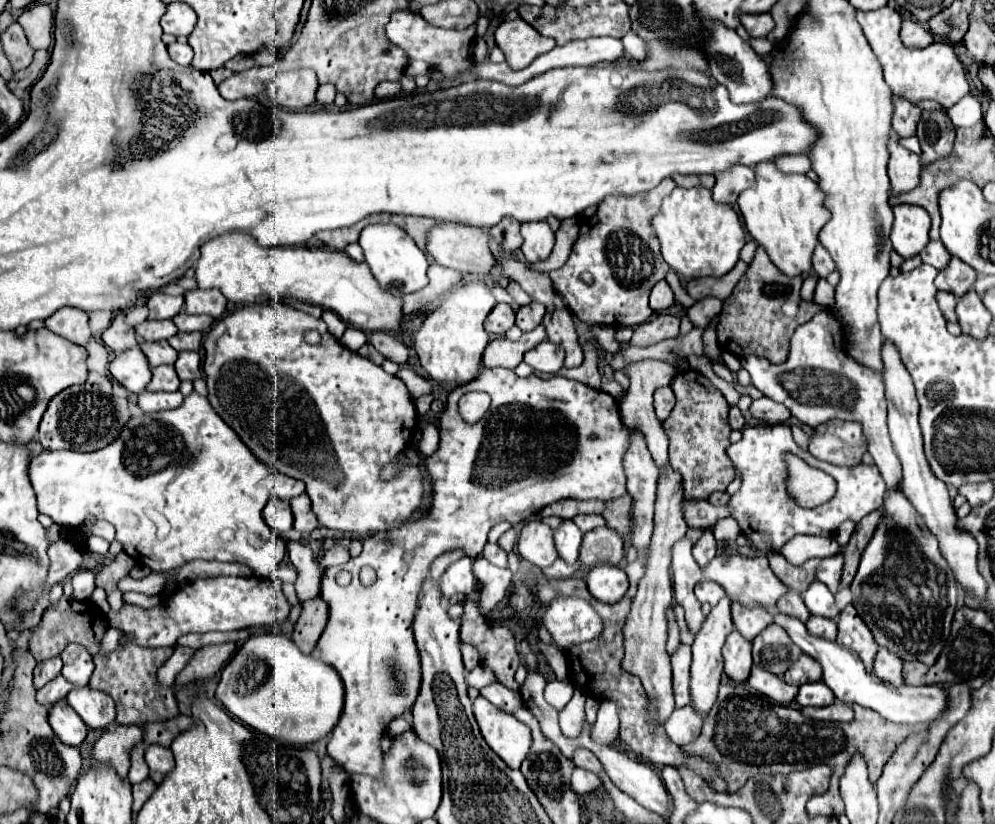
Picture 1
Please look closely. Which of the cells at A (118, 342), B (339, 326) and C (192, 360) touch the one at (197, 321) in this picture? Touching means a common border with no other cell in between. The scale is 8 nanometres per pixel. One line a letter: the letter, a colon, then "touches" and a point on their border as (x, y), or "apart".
A: apart
B: apart
C: apart

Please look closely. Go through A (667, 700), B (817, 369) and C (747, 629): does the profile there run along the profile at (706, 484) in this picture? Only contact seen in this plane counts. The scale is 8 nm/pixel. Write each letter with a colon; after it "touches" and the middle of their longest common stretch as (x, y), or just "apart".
A: touches (681, 476)
B: apart
C: apart

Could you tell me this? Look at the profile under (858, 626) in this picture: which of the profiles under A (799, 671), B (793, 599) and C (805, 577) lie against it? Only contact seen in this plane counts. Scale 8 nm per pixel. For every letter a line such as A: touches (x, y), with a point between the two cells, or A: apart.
A: apart
B: apart
C: apart

